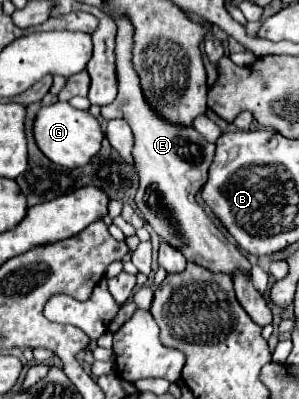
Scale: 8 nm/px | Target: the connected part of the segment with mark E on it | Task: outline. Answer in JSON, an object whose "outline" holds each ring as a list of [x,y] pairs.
{"outline":[[[121,17],[117,19],[117,77],[119,77],[119,95],[113,103],[101,107],[103,119],[121,117],[129,123],[135,137],[135,165],[141,177],[135,203],[143,219],[153,227],[153,231],[169,245],[179,249],[187,261],[203,265],[209,271],[221,271],[231,275],[237,269],[251,273],[251,263],[231,245],[225,235],[215,227],[207,217],[201,205],[197,205],[195,195],[207,181],[207,169],[213,161],[215,145],[207,143],[193,127],[169,125],[153,113],[153,109],[143,99],[139,77],[131,65],[131,35],[133,25]]]}

